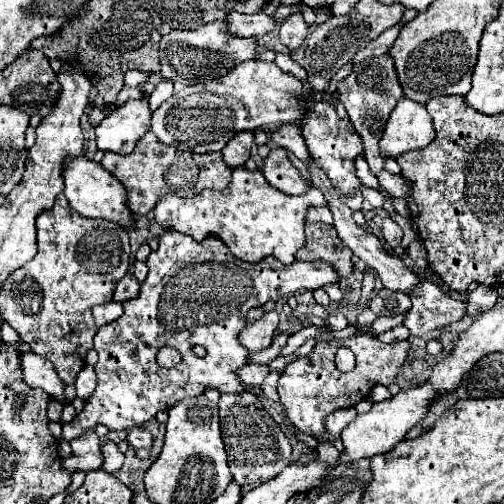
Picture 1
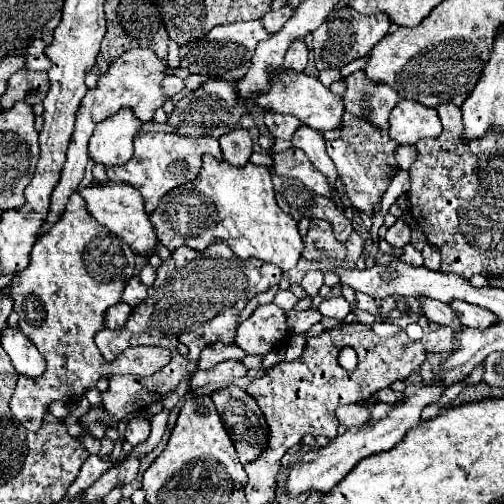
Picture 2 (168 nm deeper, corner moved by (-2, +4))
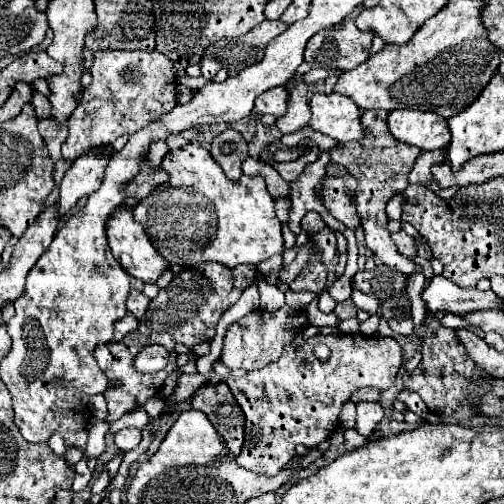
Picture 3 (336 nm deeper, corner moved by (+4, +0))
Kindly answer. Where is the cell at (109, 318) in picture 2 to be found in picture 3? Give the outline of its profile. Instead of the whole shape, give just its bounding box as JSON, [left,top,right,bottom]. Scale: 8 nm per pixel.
[114,313,138,341]

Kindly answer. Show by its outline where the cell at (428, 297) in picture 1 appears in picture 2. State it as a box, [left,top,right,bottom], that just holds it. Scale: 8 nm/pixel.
[450,301,496,327]

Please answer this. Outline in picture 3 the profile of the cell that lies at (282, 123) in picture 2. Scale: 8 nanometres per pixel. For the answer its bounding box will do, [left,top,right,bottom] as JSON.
[256,85,286,117]

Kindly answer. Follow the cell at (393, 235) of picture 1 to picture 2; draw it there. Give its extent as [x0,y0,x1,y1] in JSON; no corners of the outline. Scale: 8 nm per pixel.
[384,219,410,247]

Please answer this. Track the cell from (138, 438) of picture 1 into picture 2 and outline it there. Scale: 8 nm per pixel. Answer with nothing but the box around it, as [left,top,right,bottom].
[126,417,150,445]

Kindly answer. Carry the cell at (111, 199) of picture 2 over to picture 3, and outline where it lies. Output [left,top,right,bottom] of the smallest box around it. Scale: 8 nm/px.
[106,205,170,283]

